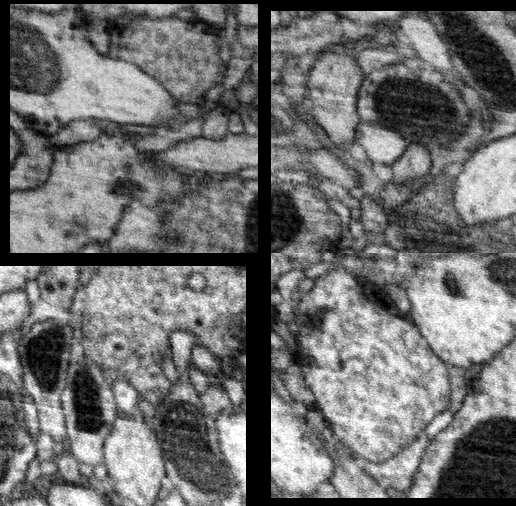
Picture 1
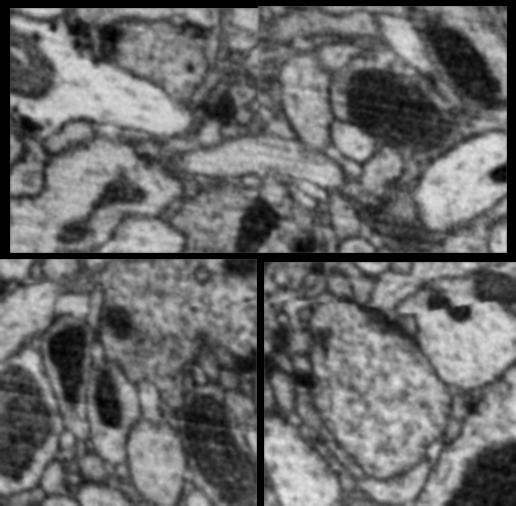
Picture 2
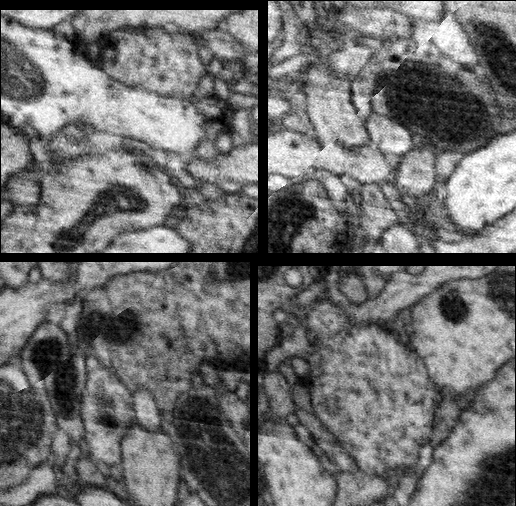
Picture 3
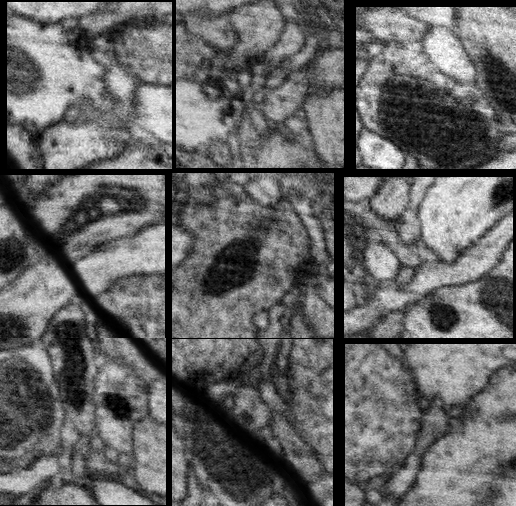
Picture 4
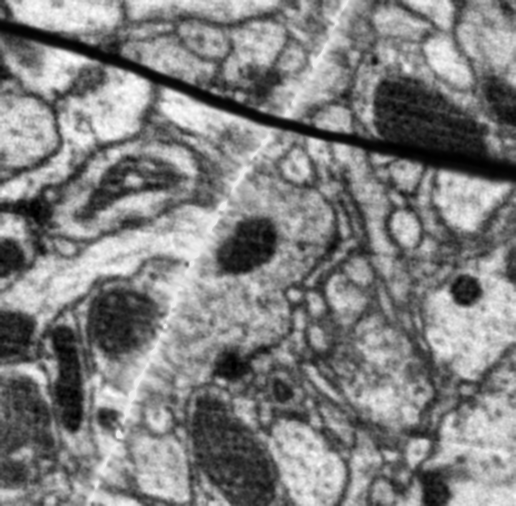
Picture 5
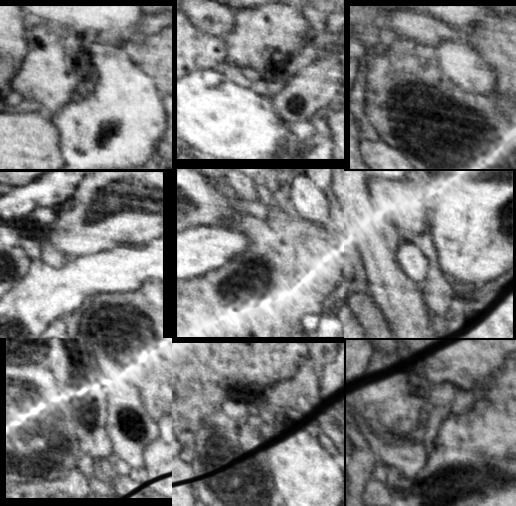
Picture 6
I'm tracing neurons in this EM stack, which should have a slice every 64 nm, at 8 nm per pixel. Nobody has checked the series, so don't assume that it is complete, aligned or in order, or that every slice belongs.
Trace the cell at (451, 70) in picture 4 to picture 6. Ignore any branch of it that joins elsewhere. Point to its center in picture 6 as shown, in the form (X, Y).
(456, 58)

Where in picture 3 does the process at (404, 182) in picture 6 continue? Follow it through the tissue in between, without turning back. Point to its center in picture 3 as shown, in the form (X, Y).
(286, 153)

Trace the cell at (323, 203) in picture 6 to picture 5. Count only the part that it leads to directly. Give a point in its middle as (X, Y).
(297, 168)

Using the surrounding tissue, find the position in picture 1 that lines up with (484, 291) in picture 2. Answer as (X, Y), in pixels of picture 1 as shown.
(500, 274)

